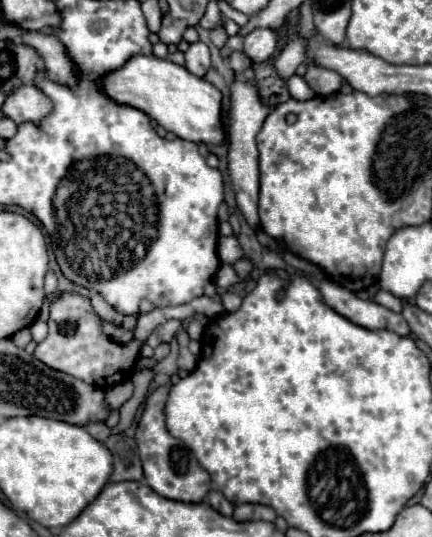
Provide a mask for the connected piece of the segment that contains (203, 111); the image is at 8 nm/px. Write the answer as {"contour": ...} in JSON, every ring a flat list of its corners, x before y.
{"contour":[[133,55,123,67,109,71,101,77,99,89,117,105,129,105,133,109,143,111,151,119,155,119,165,131,175,133,181,139,219,145,223,141,223,125,221,125,221,93,207,81,195,77,185,67,179,67,167,59,157,59,155,55]]}

